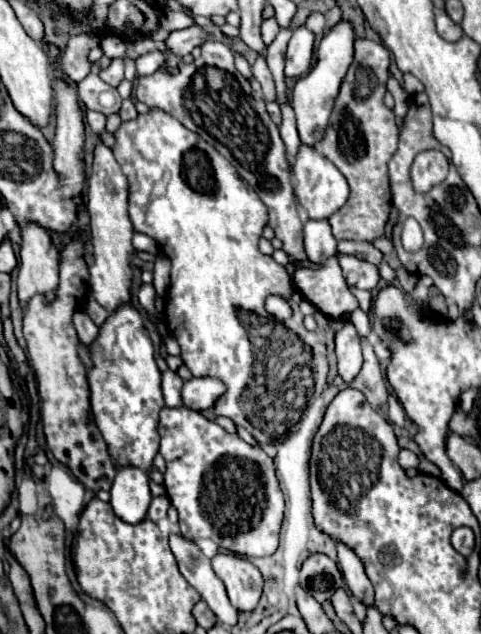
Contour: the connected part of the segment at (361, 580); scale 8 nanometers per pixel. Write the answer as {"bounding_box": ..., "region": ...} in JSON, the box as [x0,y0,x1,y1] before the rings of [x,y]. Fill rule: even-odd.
{"bounding_box":[337,543,373,605],"region":[[[345,543],[337,545],[337,553],[339,553],[339,567],[343,573],[343,579],[353,591],[353,595],[359,597],[365,605],[373,605],[373,585],[365,573],[363,559]]]}

